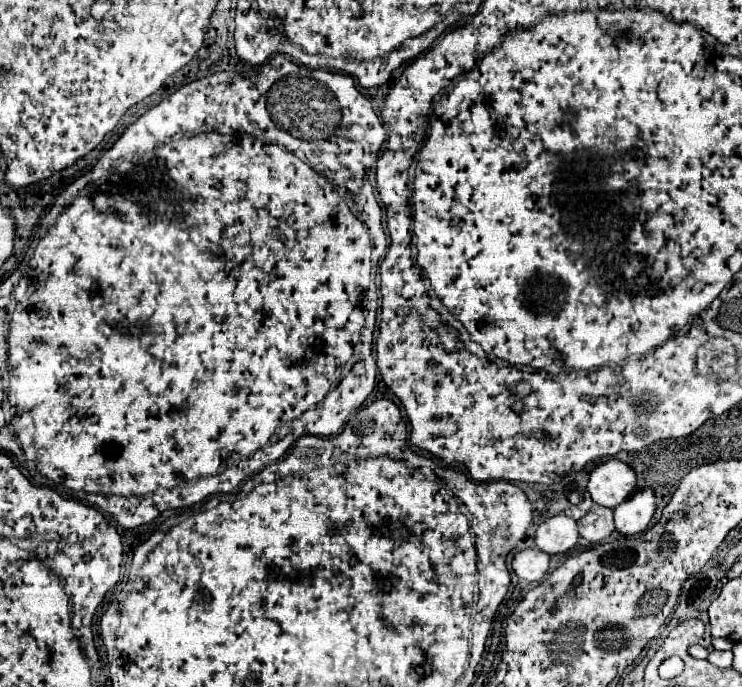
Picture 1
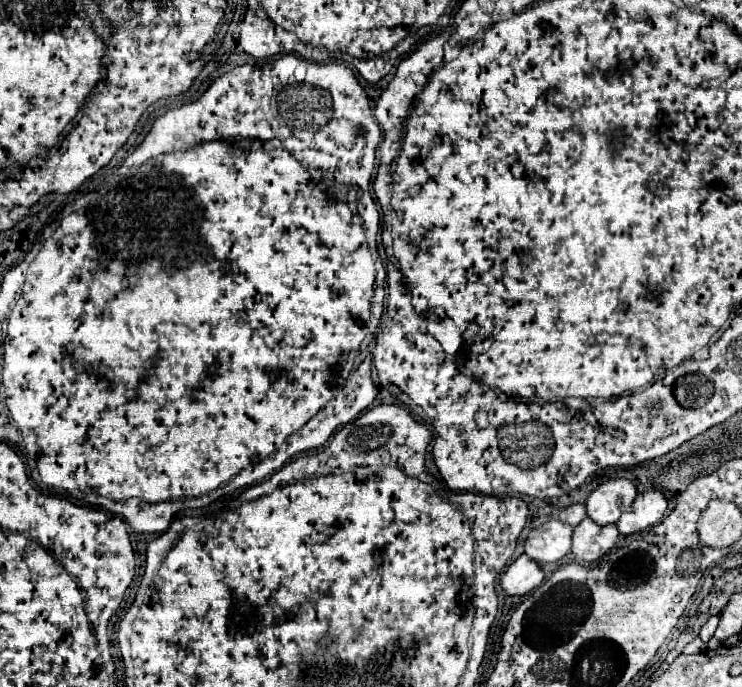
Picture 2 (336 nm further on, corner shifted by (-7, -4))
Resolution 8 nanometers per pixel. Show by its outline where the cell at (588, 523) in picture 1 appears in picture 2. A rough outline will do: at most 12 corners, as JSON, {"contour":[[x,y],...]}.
{"contour":[[585,518],[573,528],[573,556],[595,562],[617,542],[619,530]]}

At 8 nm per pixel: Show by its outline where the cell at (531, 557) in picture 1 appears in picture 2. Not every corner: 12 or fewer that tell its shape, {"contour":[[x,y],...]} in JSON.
{"contour":[[521,554],[501,574],[509,596],[541,586],[543,570]]}

